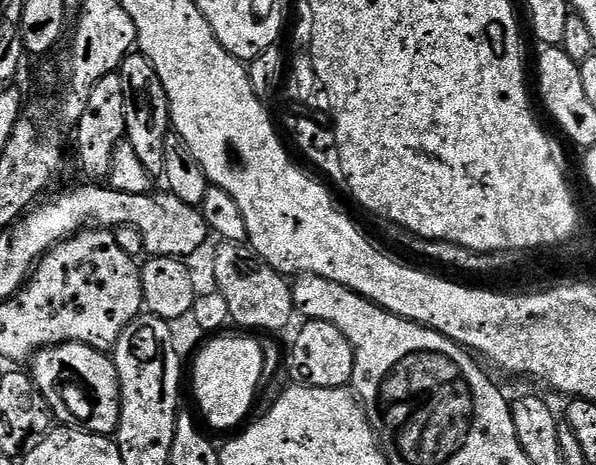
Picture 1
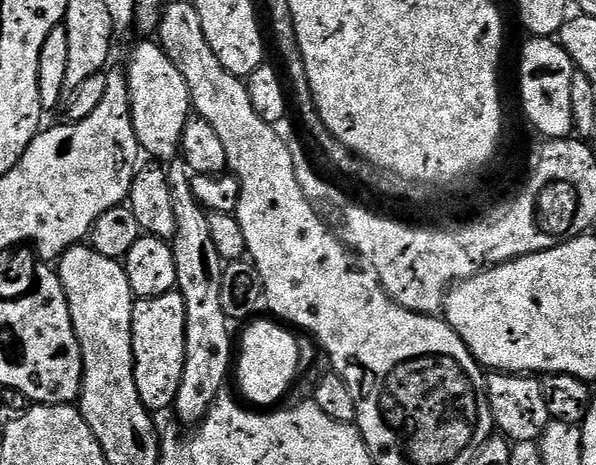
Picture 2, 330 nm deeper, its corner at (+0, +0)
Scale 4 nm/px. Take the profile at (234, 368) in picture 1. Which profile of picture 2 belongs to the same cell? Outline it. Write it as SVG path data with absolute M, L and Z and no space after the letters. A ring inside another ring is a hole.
M272 318L264 319L253 319L245 327L249 328L245 330L241 340L239 337L238 359L234 364L234 380L236 376L240 383L240 392L245 396L243 399L260 410L279 405L276 403L287 394L288 387L295 382L296 371L300 368L299 342L287 332L289 329L283 323Z

